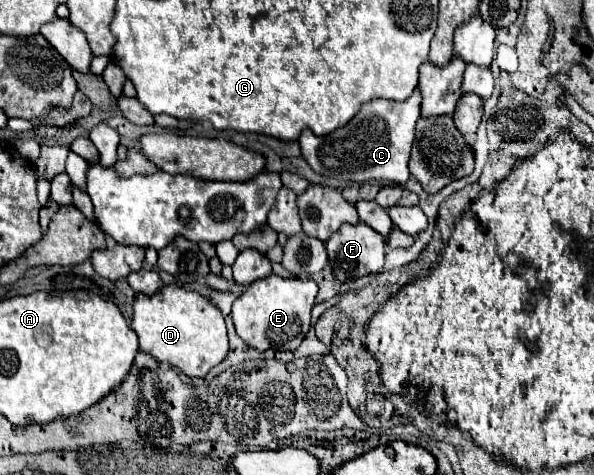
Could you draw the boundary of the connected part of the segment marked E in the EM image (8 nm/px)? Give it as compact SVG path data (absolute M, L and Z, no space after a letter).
M271 273L259 281L253 281L233 303L233 323L237 335L259 351L293 351L301 345L309 331L311 307L317 297L317 283L311 279L279 277Z

